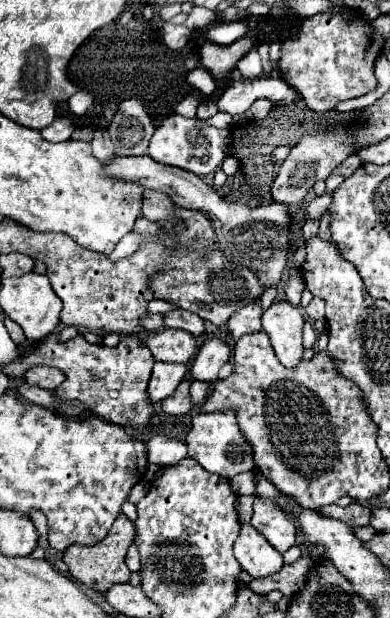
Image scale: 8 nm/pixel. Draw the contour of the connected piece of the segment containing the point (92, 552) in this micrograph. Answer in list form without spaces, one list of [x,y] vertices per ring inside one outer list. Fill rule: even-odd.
[[[120,513],[118,519],[114,521],[112,529],[108,531],[108,535],[102,541],[88,545],[88,547],[86,545],[70,545],[70,549],[66,549],[66,553],[64,553],[64,563],[68,565],[74,579],[82,581],[84,585],[88,585],[100,593],[104,593],[114,583],[126,583],[128,581],[130,571],[124,563],[124,557],[126,557],[128,547],[132,545],[132,539],[134,539],[134,525],[124,513]]]

